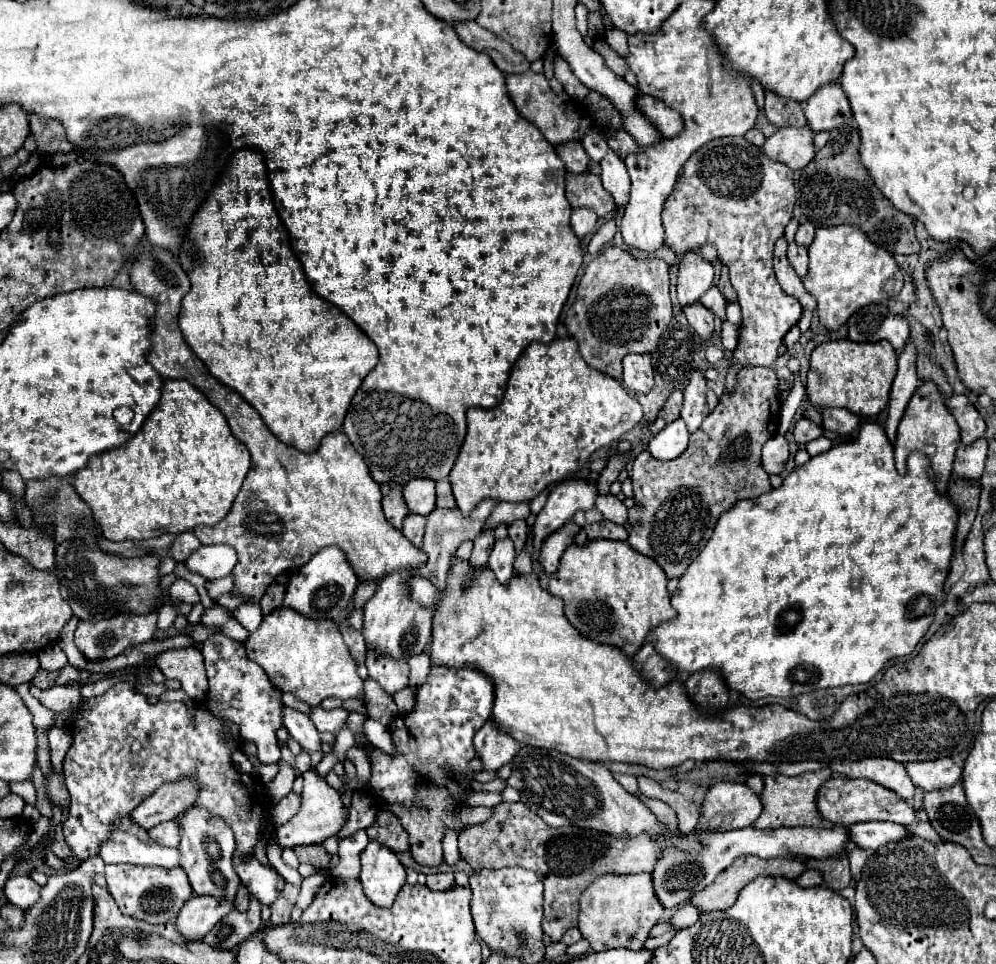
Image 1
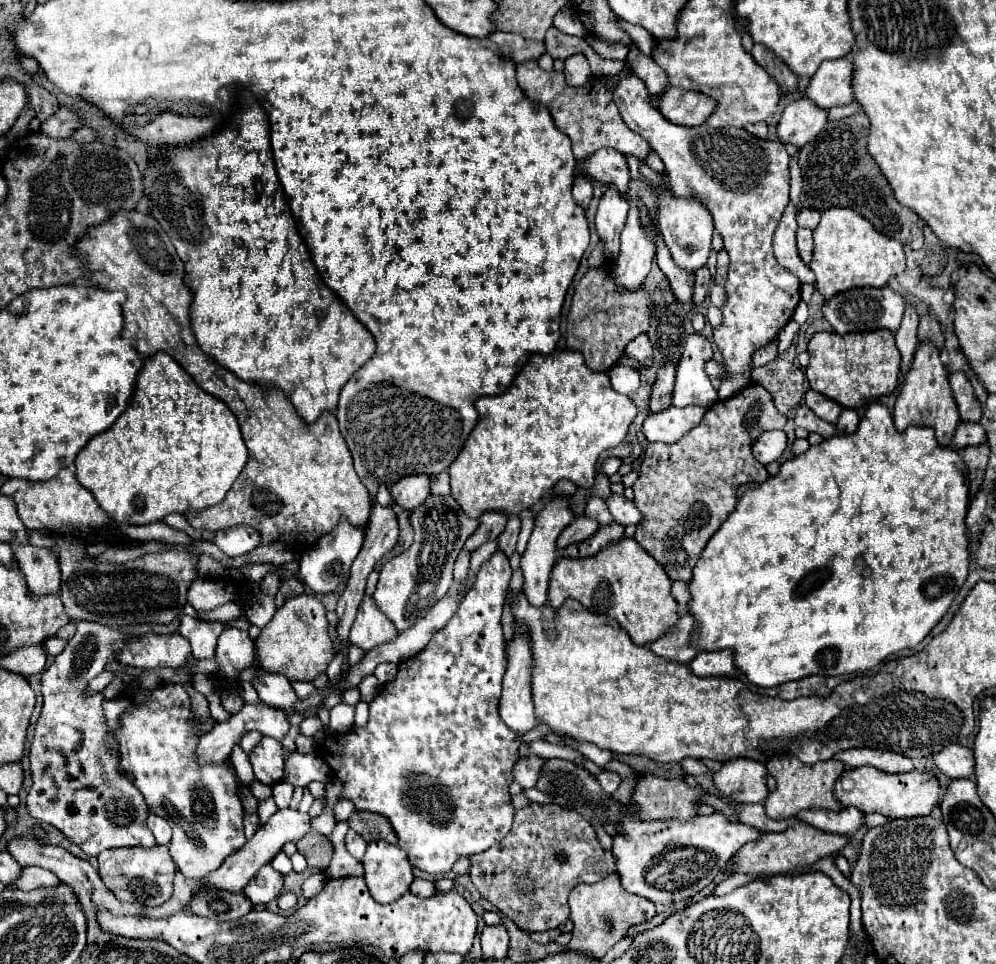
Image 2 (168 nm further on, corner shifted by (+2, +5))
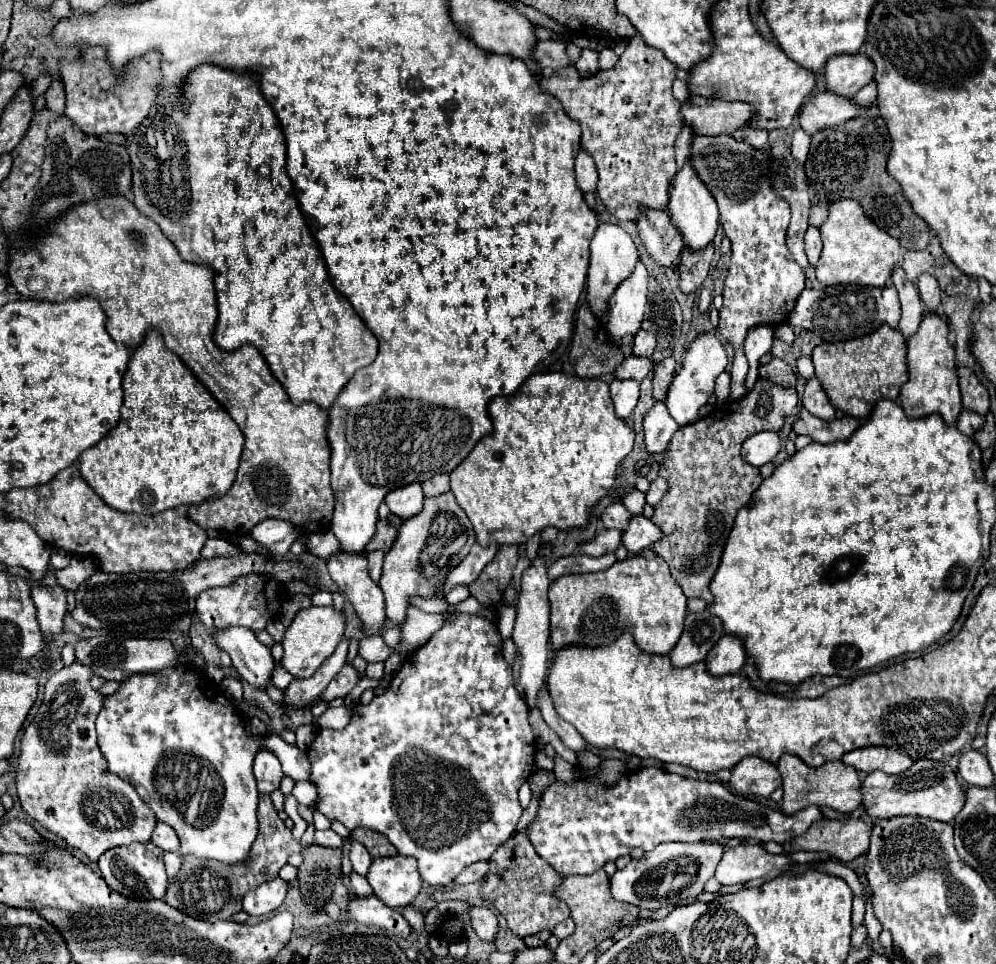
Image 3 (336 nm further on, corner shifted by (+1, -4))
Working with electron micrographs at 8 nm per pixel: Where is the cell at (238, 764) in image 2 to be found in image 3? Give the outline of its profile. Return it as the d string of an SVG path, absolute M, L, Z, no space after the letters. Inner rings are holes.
M259 795L257 815L259 815L259 835L247 855L253 859L249 867L245 867L245 861L235 863L235 865L225 865L213 859L197 859L193 855L183 857L177 879L169 879L171 883L165 893L165 903L201 921L231 919L235 913L241 911L241 899L247 891L255 889L263 881L275 879L279 875L279 869L287 863L287 857L293 853L301 853L301 845L293 839L291 829L287 829L285 823L279 819L269 795Z

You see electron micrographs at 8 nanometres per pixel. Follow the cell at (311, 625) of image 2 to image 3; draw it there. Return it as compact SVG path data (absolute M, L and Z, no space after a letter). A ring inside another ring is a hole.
M309 607L297 613L297 617L293 619L291 627L285 631L285 639L283 639L283 661L281 665L293 675L293 677L301 677L307 679L311 677L321 663L335 651L335 647L341 643L343 635L345 635L345 613L337 611L335 607Z

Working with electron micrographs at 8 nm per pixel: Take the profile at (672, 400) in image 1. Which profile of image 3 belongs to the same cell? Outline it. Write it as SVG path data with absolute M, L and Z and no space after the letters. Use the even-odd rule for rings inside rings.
M667 357L655 365L655 373L653 373L653 397L655 397L655 401L665 399L673 375L675 375L675 359L673 357Z

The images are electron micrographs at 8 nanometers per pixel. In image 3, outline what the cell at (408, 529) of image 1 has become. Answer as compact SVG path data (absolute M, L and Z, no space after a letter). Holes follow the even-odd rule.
M389 515L387 519L381 519L377 523L377 535L375 539L369 541L369 551L375 551L375 549L381 549L381 551L389 551L395 537L397 537L397 531L401 527L401 519L397 515Z

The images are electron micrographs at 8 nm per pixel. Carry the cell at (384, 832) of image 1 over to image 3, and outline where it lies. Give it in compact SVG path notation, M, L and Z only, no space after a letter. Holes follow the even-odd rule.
M353 829L351 831L351 839L363 843L367 847L367 851L371 853L371 857L397 855L397 849L387 841L387 837L381 835L381 833L375 833L371 829Z

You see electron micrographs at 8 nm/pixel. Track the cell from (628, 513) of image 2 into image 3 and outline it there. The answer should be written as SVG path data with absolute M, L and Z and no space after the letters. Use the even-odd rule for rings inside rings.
M635 515L631 521L629 521L629 527L627 531L623 533L623 545L627 547L627 551L631 555L641 555L641 551L645 549L651 549L653 543L657 543L661 539L663 531L647 517L641 517L641 515Z

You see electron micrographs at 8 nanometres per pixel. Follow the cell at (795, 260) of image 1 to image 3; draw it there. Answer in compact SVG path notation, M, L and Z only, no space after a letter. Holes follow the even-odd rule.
M813 225L805 233L805 253L807 253L807 259L809 259L811 265L815 265L819 261L819 255L821 255L821 235L819 235L819 229L813 227Z

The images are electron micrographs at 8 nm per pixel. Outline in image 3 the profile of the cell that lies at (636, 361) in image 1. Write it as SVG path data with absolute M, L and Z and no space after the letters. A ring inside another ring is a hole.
M643 329L635 335L633 343L635 343L633 345L633 353L639 355L639 357L651 357L653 351L655 351L655 345L657 345L655 335L649 333L649 331L643 331Z

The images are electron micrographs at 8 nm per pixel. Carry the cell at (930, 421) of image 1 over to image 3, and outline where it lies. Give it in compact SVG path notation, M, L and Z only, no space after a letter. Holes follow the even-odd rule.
M925 311L921 327L907 339L907 371L909 381L901 389L901 407L909 417L925 417L939 413L947 425L955 425L963 405L955 369L955 347L947 339L949 323L937 311Z

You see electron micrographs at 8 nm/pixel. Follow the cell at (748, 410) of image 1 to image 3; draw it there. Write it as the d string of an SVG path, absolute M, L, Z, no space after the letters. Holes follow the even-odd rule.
M759 377L755 387L743 395L741 401L715 407L707 417L679 427L673 435L667 459L659 467L659 475L669 481L669 491L663 501L655 505L655 515L651 519L663 531L663 539L653 545L653 551L667 561L671 575L687 597L701 597L707 605L713 603L709 583L721 563L733 519L737 511L751 501L751 495L763 481L759 469L741 459L739 451L743 441L759 431L779 431L785 417L791 415L795 407L795 387L783 387Z

